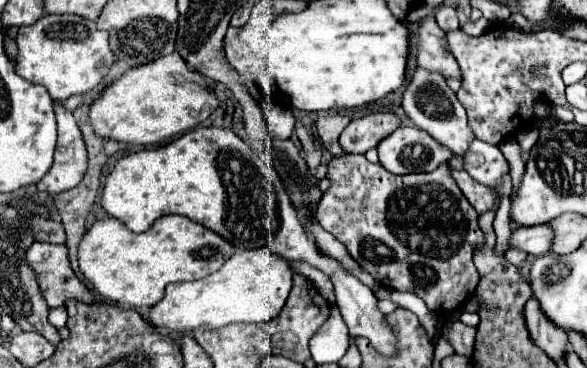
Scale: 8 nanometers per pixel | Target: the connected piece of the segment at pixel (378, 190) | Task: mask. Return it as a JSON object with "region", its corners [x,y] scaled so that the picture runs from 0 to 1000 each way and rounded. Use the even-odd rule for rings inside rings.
{"region":[[[588,418],[560,440],[557,478],[567,500],[560,522],[550,527],[550,543],[540,560],[540,598],[591,674],[598,701],[622,739],[629,739],[656,783],[710,799],[741,853],[768,853],[775,837],[792,826],[796,810],[806,804],[806,788],[816,766],[816,739],[806,717],[806,679],[813,663],[823,658],[823,630],[813,609],[809,565],[799,560],[799,549],[789,549],[789,527],[782,522],[775,495],[768,495],[758,446],[731,473],[673,478],[656,457],[649,457],[649,446],[625,440],[622,424],[615,418]]]}

